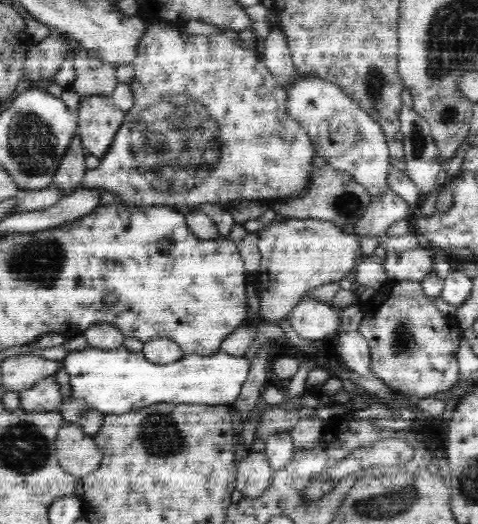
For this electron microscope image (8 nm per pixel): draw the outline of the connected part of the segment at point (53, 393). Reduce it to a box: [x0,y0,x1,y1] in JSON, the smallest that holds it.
[18,375,62,411]

